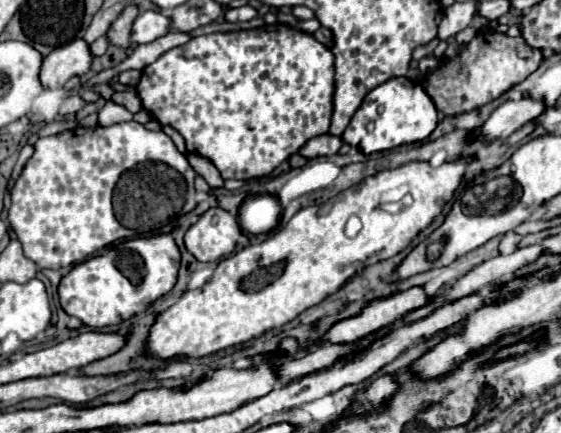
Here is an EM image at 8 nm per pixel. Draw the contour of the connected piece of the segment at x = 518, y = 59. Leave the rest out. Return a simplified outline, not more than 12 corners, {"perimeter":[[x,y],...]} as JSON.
{"perimeter":[[483,30],[421,86],[455,116],[535,72],[541,50]]}

